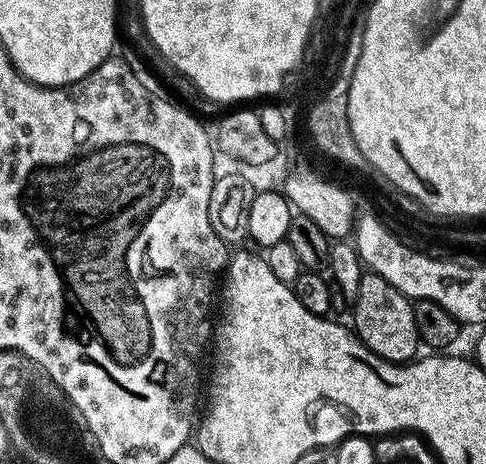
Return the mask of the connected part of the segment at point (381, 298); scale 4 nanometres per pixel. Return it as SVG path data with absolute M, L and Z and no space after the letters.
M370 272L364 273L361 284L357 284L357 296L353 299L353 310L354 306L355 326L353 325L353 333L355 337L363 341L365 348L369 348L369 352L381 356L381 360L386 362L397 362L400 364L412 361L420 353L421 343L417 332L417 320L413 320L412 299L408 298L407 295L400 292L397 288L393 288L393 284L389 284L389 280L385 280L381 276Z

